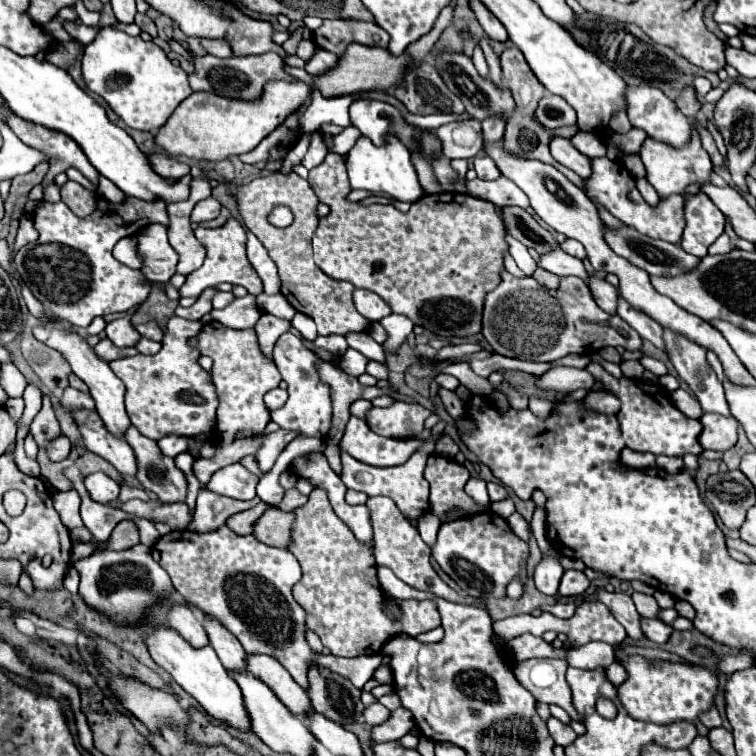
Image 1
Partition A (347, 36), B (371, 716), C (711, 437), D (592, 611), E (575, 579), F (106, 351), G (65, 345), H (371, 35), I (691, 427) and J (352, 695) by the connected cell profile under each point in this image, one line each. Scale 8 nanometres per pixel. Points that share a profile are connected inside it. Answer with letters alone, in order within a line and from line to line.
A H
B
C
D
E
F
G
I
J

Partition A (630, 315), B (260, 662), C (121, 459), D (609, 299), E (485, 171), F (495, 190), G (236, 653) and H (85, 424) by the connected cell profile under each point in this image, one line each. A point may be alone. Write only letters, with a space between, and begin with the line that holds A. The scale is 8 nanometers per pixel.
A
B
C H
D
E
F
G

